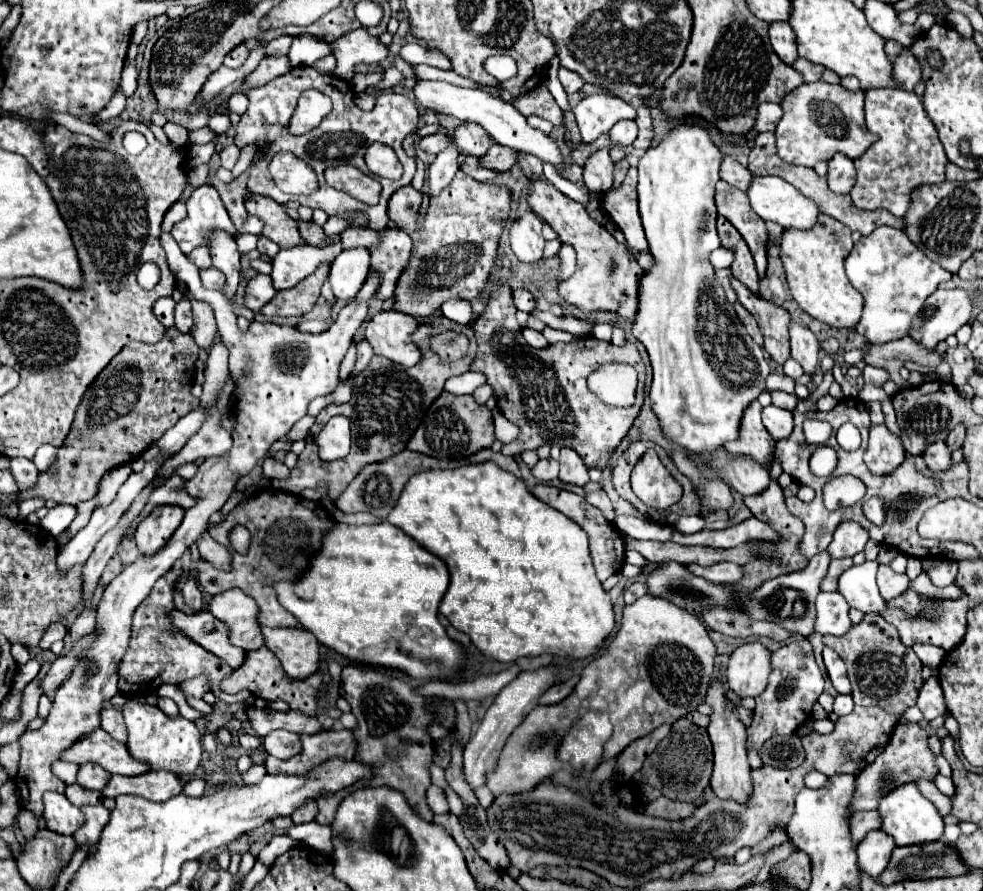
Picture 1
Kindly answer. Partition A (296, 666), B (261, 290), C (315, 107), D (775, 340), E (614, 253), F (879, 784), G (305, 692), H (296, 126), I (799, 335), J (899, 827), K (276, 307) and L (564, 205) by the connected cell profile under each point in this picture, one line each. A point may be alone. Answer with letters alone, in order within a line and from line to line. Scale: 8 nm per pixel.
A
B
C H
D
E L
F
G
I
J
K

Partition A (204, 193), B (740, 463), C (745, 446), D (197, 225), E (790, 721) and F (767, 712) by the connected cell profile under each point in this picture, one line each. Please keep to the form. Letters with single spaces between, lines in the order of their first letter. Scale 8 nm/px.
A D
B
C
E F

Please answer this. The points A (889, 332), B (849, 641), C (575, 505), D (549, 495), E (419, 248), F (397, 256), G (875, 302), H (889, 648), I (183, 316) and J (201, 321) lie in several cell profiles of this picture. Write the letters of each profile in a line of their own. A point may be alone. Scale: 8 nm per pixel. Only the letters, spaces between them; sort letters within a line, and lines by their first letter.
A G
B H
C D
E
F
I
J

